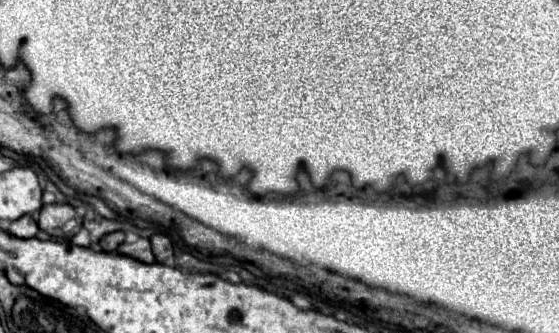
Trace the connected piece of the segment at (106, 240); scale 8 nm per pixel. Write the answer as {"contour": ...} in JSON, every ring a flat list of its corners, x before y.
{"contour":[[111,232,111,234,103,236,99,244,101,244,101,248,103,248,103,250,113,252,113,250,117,250,117,246,123,242,123,238,125,238,125,234,123,234,123,232]]}

